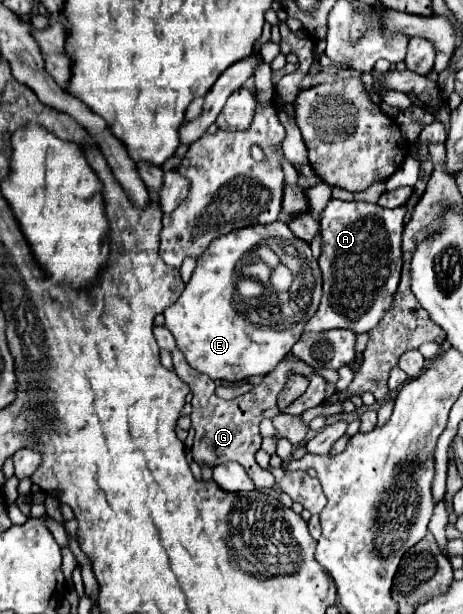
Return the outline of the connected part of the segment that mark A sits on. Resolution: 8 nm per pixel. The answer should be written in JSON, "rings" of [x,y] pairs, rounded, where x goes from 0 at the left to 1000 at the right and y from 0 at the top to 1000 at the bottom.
{"rings":[[[713,322],[700,345],[695,345],[695,410],[691,410],[691,440],[700,450],[700,479],[695,492],[687,498],[687,508],[670,518],[657,541],[695,541],[717,534],[756,534],[760,541],[778,544],[799,537],[799,531],[812,531],[829,511],[842,505],[851,479],[860,472],[864,459],[864,440],[868,440],[868,404],[864,404],[864,384],[873,375],[873,349],[877,339],[825,339],[821,332],[799,329],[747,329],[730,322]]]}

